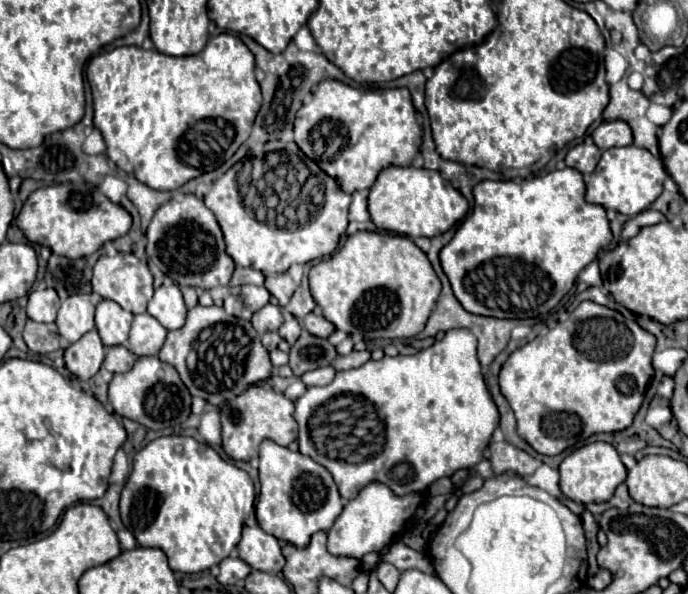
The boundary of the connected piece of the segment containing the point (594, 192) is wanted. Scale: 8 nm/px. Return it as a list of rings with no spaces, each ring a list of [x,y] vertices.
[[[637,146],[609,148],[603,152],[597,168],[587,178],[587,200],[615,212],[635,216],[647,210],[663,192],[663,180],[667,178],[665,166],[649,150]]]

